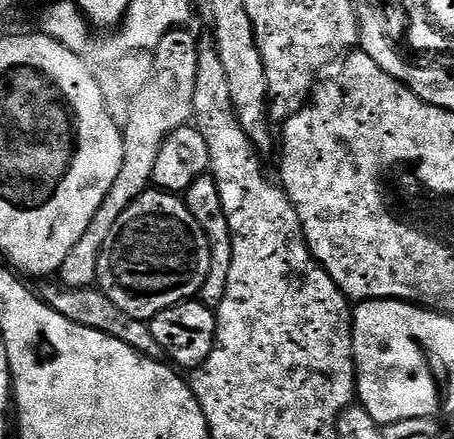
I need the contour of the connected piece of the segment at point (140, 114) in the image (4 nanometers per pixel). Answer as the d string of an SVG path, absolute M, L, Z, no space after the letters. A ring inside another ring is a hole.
M179 28L168 32L168 36L164 36L164 40L160 40L158 47L152 51L156 60L156 72L153 73L151 82L135 98L130 99L128 124L120 127L124 144L124 164L120 164L120 173L116 176L112 188L108 188L104 204L96 208L92 224L84 228L84 236L80 236L72 252L64 256L60 282L67 290L94 286L97 283L100 252L104 248L104 240L108 240L108 232L112 232L112 224L116 224L116 220L124 216L127 208L141 194L151 189L156 156L160 156L160 148L167 136L193 119L198 43L199 39L194 38L190 28Z

